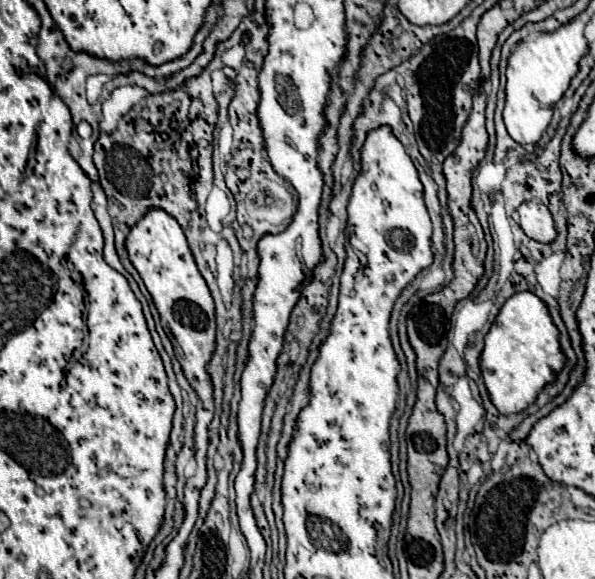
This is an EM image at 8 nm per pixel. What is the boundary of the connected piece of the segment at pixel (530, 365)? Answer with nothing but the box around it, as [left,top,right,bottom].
[480,291,566,415]

